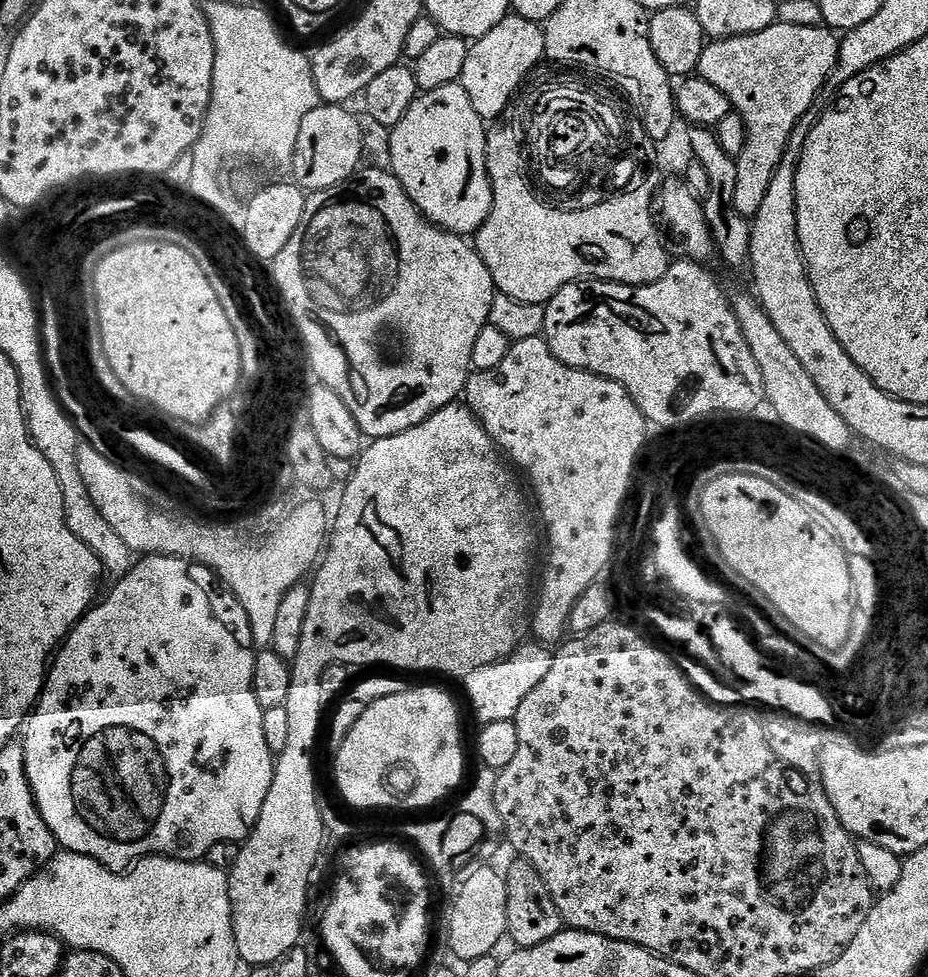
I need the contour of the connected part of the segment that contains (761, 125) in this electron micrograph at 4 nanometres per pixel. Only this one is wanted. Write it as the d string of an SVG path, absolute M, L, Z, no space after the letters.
M777 22L758 34L705 43L698 69L699 79L710 82L710 86L718 86L746 126L746 146L742 154L736 157L738 187L734 190L734 206L738 214L749 218L758 214L766 198L766 190L770 190L770 182L786 154L794 126L798 126L802 114L814 106L825 82L831 78L836 63L840 61L840 41L841 37L827 26L815 28Z

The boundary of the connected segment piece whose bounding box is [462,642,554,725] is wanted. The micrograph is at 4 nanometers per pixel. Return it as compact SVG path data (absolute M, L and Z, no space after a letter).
M540 642L531 643L517 647L516 651L504 660L495 660L490 666L482 666L463 677L462 684L468 691L468 700L472 703L481 725L515 721L518 706L522 706L522 701L530 694L530 690L537 688L542 683L542 678L546 678L552 665L553 649Z

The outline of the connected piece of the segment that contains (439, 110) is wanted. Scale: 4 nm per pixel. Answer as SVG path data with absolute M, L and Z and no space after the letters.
M459 82L425 92L417 96L410 110L406 110L406 118L402 118L402 122L398 122L390 131L390 171L398 178L416 209L445 232L465 238L476 233L492 209L492 183L486 166L488 128L478 110L470 106L470 94L466 94Z

